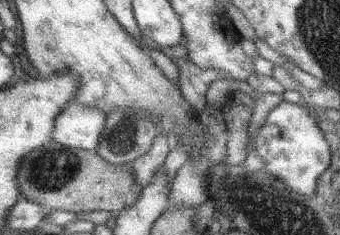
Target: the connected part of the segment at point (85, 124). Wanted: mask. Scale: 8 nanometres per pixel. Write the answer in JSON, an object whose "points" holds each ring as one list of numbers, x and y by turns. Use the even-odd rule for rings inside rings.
{"points":[[72,101,56,116,53,139,67,146,96,152,107,115]]}

